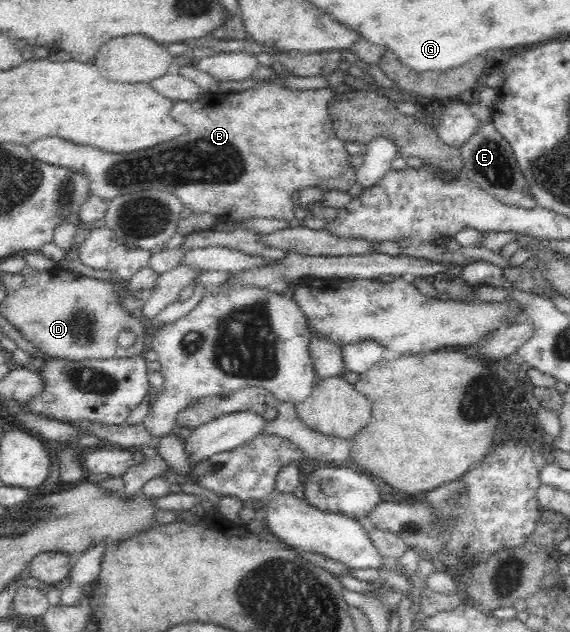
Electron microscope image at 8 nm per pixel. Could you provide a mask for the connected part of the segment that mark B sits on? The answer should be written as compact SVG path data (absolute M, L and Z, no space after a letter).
M265 83L255 88L248 89L247 91L229 94L218 91L204 92L199 100L191 102L176 101L172 107L170 107L169 114L172 116L172 119L178 121L178 123L182 124L186 128L184 135L179 135L176 139L168 139L168 141L156 143L154 147L148 147L148 149L128 151L121 154L106 153L94 147L80 147L80 145L68 143L68 141L58 139L58 137L38 139L36 143L30 143L30 145L28 145L28 149L30 149L30 155L38 161L59 167L70 167L72 170L84 172L91 183L91 195L101 197L105 201L109 201L115 197L126 195L135 191L158 190L170 192L177 198L180 198L183 208L190 210L190 215L209 213L210 215L216 217L216 219L220 220L220 222L244 221L251 218L285 219L288 222L294 222L295 203L292 201L292 193L294 193L294 191L301 191L311 185L320 187L323 191L328 191L328 189L348 191L354 183L357 183L355 169L351 169L350 164L348 164L348 157L350 156L348 155L348 150L344 148L344 142L338 135L336 135L328 111L329 101L331 100L330 97L333 95L334 93L332 93L332 89L320 88L300 91L292 90L276 83Z

